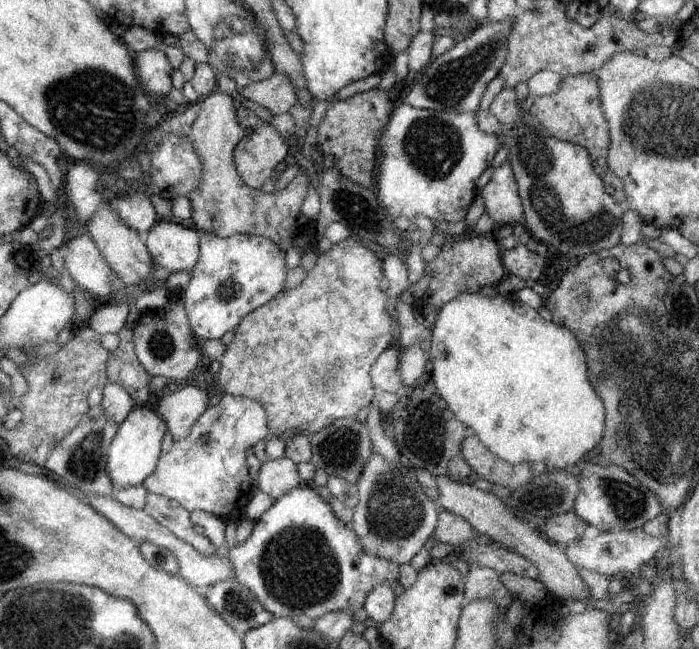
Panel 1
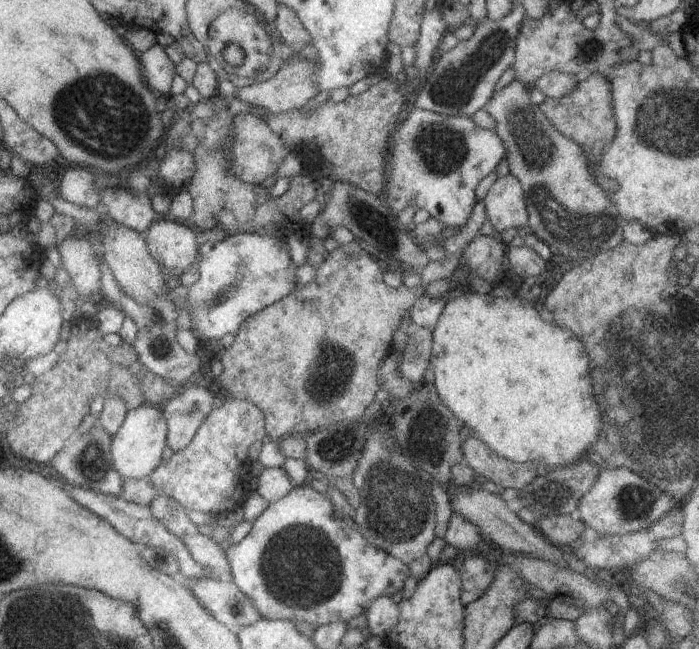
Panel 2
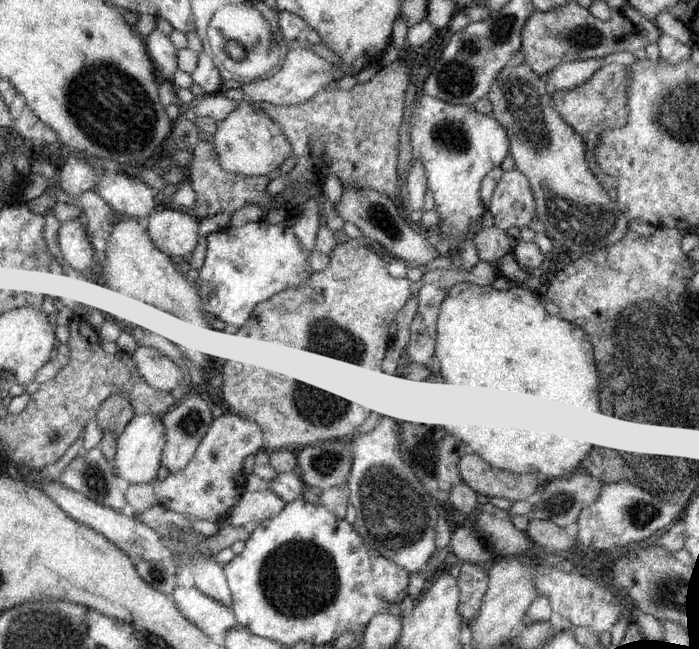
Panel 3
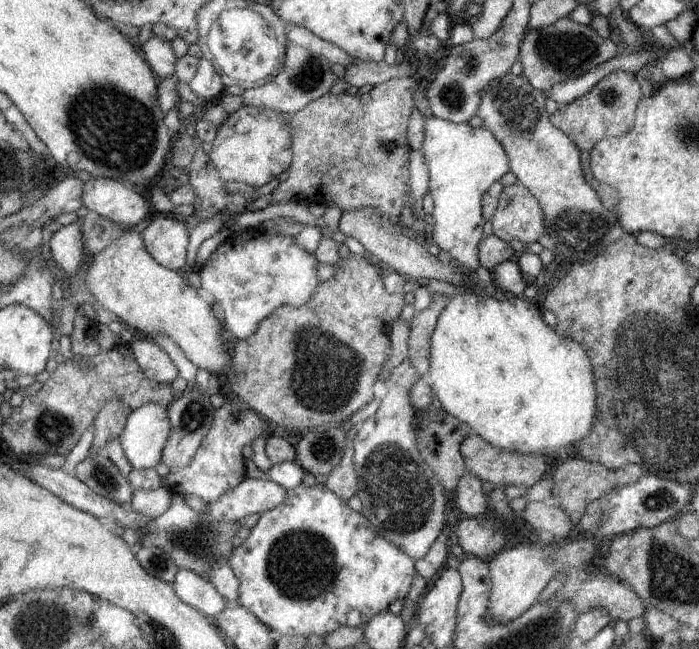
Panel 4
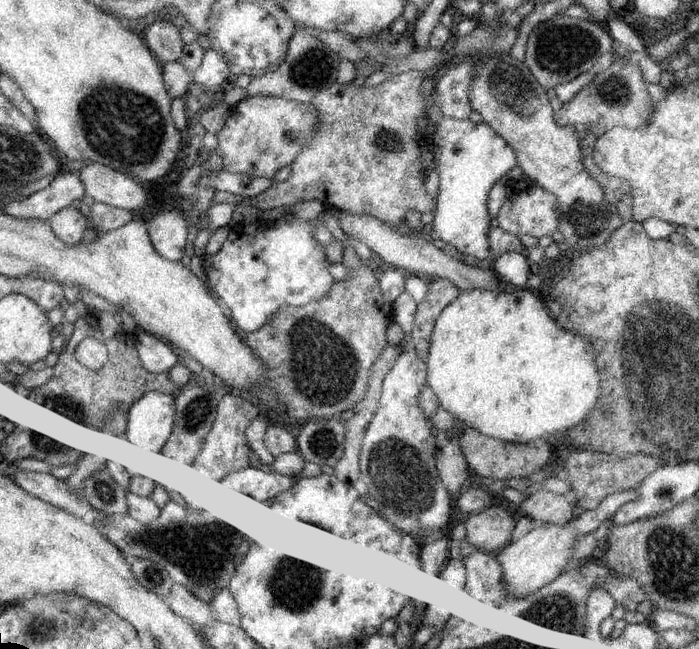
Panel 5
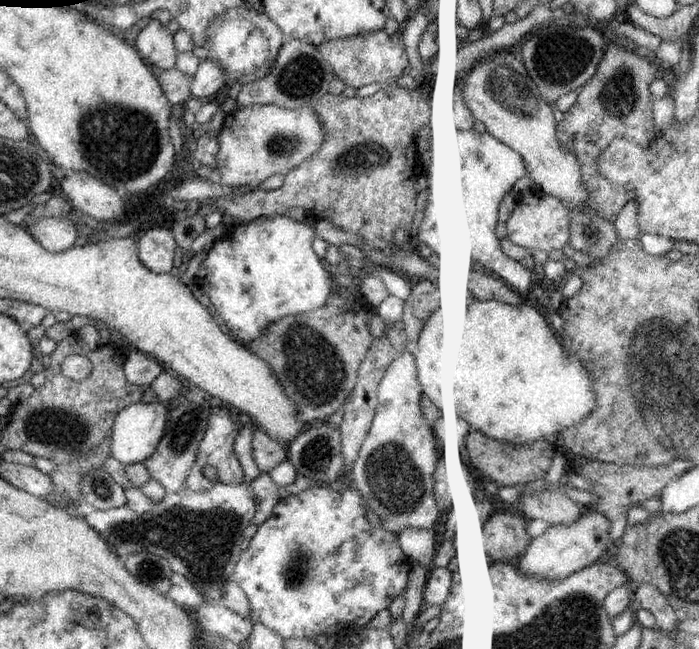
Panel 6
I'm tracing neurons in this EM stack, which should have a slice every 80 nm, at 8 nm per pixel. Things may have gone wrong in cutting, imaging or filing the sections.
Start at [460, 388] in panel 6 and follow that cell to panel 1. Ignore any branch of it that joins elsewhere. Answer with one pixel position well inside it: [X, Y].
[522, 384]

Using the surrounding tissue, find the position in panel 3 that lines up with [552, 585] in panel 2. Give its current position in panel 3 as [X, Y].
[550, 594]

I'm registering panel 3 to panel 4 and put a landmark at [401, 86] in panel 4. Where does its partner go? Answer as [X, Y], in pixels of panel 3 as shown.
[404, 73]

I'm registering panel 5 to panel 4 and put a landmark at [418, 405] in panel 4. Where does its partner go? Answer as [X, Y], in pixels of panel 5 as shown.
[419, 403]

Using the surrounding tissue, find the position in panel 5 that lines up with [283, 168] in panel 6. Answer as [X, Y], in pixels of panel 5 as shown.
[295, 161]

